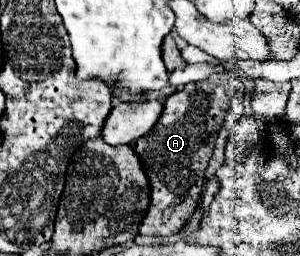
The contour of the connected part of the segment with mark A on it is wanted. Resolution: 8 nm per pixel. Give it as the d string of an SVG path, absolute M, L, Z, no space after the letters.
M213 73L211 77L195 83L187 83L177 93L169 95L163 103L163 113L155 127L133 141L131 147L143 161L143 171L147 173L151 185L151 205L141 221L141 235L171 235L177 233L185 219L193 215L197 207L205 167L211 159L215 137L223 125L227 111L231 107L231 75Z

